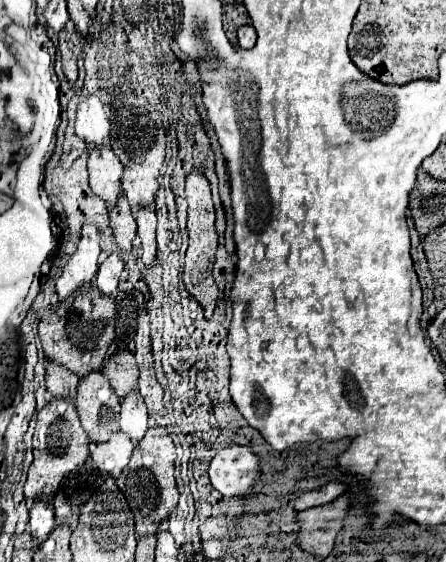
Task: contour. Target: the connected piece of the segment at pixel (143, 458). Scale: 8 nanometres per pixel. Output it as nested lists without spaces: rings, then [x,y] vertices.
[[[151,425],[145,437],[141,439],[141,443],[135,447],[129,465],[117,477],[117,487],[123,491],[135,515],[135,527],[139,535],[155,533],[161,521],[177,507],[179,493],[177,493],[177,485],[173,477],[173,463],[175,463],[175,445],[167,429],[159,425]]]

